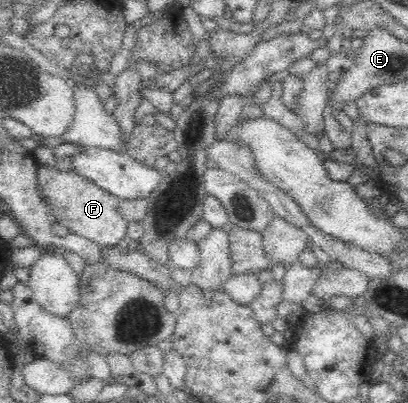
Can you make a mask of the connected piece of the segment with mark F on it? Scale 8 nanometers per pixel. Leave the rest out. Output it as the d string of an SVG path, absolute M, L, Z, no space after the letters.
M39 164L36 171L36 187L55 221L67 227L69 233L76 233L94 241L100 249L114 247L120 239L126 239L129 223L122 217L120 199L98 187L93 181L73 170L60 171L55 166Z

